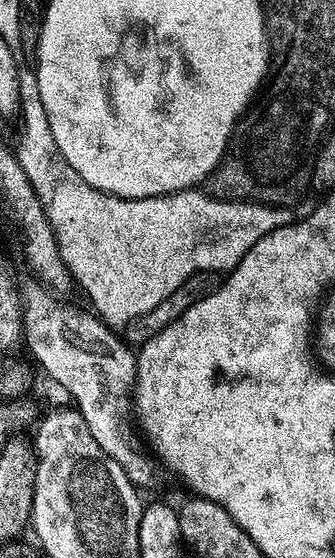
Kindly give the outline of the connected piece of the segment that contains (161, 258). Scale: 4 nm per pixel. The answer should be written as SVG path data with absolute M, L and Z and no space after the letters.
M21 71L20 82L22 118L24 114L24 133L18 147L20 165L42 202L69 277L80 283L88 295L87 303L109 328L127 329L196 273L227 273L263 236L293 223L287 207L214 200L204 190L127 200L90 186L62 158L54 134L50 134L35 71Z

